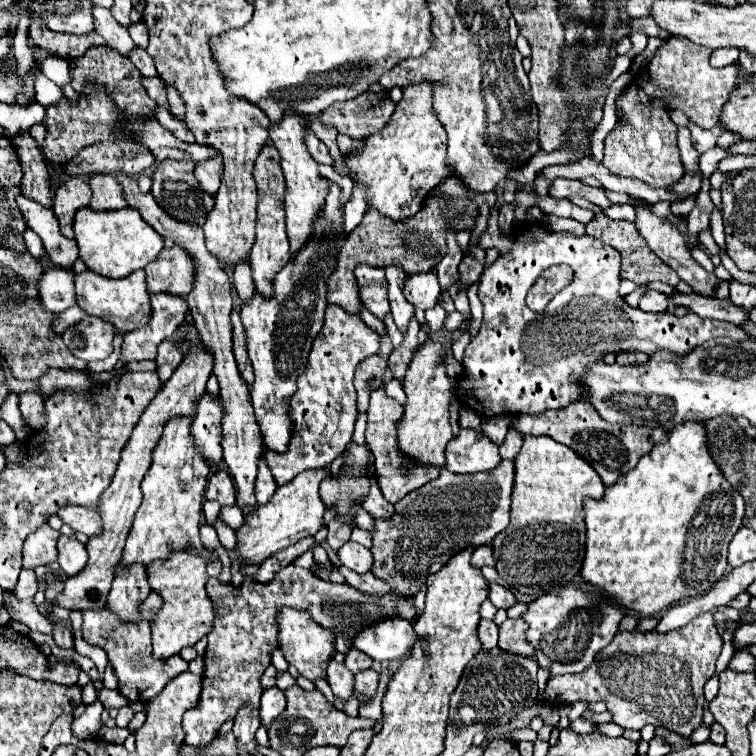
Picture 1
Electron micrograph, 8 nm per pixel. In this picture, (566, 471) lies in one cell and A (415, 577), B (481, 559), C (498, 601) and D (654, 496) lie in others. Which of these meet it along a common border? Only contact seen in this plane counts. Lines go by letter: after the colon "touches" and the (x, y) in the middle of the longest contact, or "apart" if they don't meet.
A: touches (510, 504)
B: touches (493, 555)
C: touches (508, 588)
D: touches (585, 525)

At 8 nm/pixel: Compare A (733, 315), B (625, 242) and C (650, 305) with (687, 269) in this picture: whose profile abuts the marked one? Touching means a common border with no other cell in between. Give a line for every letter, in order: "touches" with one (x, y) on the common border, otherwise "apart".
A: touches (710, 296)
B: touches (654, 251)
C: apart

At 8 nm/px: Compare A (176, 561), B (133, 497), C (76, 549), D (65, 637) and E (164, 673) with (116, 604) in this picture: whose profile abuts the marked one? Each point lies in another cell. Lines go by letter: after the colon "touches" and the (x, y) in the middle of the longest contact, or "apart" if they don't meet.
A: touches (147, 579)
B: touches (111, 583)
C: apart
D: apart
E: touches (132, 620)

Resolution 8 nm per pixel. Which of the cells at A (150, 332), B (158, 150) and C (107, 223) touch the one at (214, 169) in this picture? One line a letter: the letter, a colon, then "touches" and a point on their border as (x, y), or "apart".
A: apart
B: touches (207, 158)
C: apart

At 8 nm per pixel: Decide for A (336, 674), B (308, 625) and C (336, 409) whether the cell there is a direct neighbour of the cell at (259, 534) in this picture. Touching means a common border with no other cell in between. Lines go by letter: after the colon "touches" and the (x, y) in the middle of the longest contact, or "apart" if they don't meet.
A: apart
B: apart
C: touches (303, 471)

